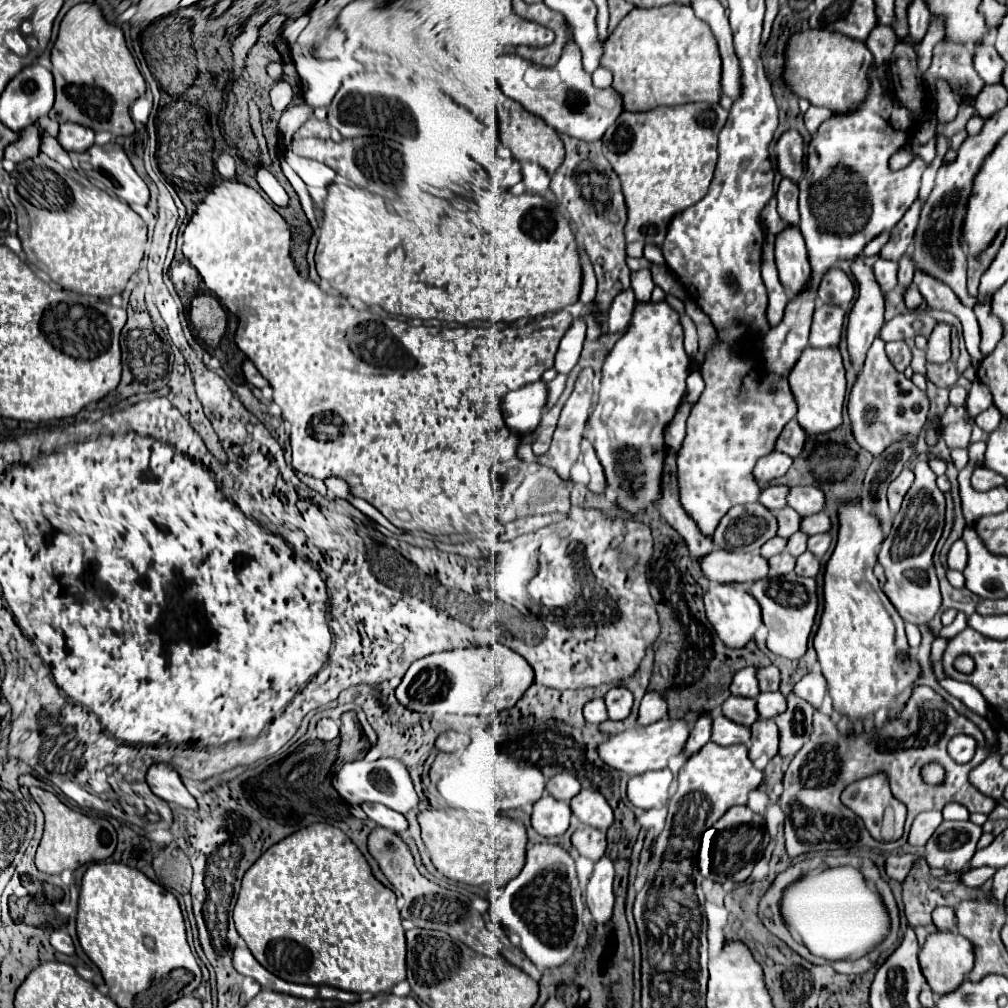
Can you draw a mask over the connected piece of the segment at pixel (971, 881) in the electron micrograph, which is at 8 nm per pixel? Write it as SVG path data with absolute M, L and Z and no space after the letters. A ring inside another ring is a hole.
M978 867L978 869L972 869L968 873L964 873L960 877L960 881L966 885L966 887L982 887L990 877L994 877L996 869L994 867Z

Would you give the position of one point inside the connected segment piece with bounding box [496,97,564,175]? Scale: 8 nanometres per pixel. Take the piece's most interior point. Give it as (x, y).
(529, 138)

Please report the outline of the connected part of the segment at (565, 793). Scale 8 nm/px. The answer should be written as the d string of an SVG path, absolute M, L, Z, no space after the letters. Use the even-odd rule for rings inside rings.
M558 773L546 781L546 793L558 801L568 803L578 791L580 791L580 783L568 773Z

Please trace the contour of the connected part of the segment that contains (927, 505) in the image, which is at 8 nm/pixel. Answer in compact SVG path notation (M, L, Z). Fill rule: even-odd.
M926 461L916 463L914 475L916 479L906 493L898 515L894 517L894 525L888 537L882 543L878 563L884 567L886 575L886 585L882 587L882 591L896 607L900 617L914 625L928 625L940 609L940 589L932 567L932 553L936 541L942 535L946 505L942 491L936 487L936 475Z

